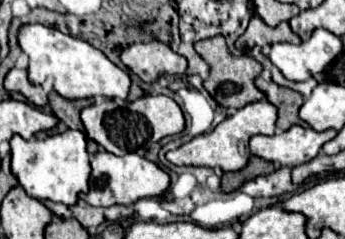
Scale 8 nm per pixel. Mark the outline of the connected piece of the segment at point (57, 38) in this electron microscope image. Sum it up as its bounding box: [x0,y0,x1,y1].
[19,25,131,99]

